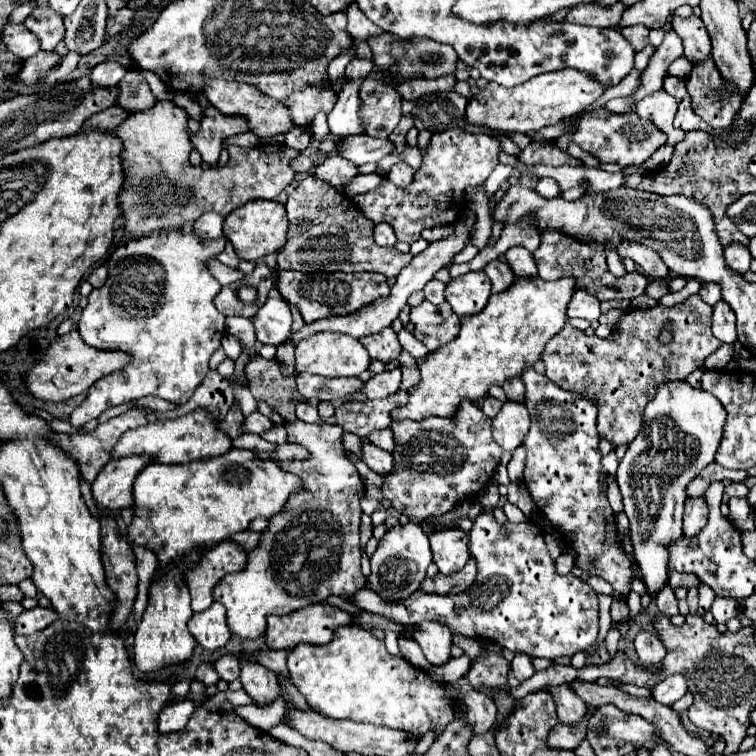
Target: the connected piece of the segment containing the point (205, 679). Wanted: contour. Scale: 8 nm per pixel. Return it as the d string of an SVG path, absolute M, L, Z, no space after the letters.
M202 663L202 665L196 669L196 679L202 681L206 687L210 687L210 685L216 685L218 673L212 669L212 663Z

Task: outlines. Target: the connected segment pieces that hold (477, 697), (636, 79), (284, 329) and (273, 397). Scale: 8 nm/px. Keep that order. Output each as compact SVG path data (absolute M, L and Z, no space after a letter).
M468 691L466 693L466 707L468 707L468 723L472 725L474 733L486 733L496 721L496 705L494 701L482 691Z
M632 69L618 85L612 85L612 87L602 95L602 99L598 99L598 103L594 105L594 109L604 107L606 101L610 101L610 99L614 99L614 97L624 97L624 95L634 93L634 91L640 87L640 83L642 83L642 71L640 71L640 69Z
M270 295L254 317L254 325L258 343L284 343L292 333L292 313L288 303L278 295Z
M254 357L246 365L246 375L256 401L264 401L282 421L296 419L298 401L292 397L298 393L296 373L284 375L284 365L276 359Z

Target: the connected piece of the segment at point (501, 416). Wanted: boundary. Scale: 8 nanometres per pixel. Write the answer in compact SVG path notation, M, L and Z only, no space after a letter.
M510 399L502 405L500 413L492 419L494 441L506 451L514 451L516 447L522 445L528 427L530 427L530 415L526 405Z

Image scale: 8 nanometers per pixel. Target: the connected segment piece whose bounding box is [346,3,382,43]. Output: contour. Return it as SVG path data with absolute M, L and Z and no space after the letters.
M350 3L346 15L348 15L348 33L352 35L352 39L356 43L366 41L374 35L382 35L382 29L378 25L374 25L370 19L366 19L366 15L358 9L356 3Z

